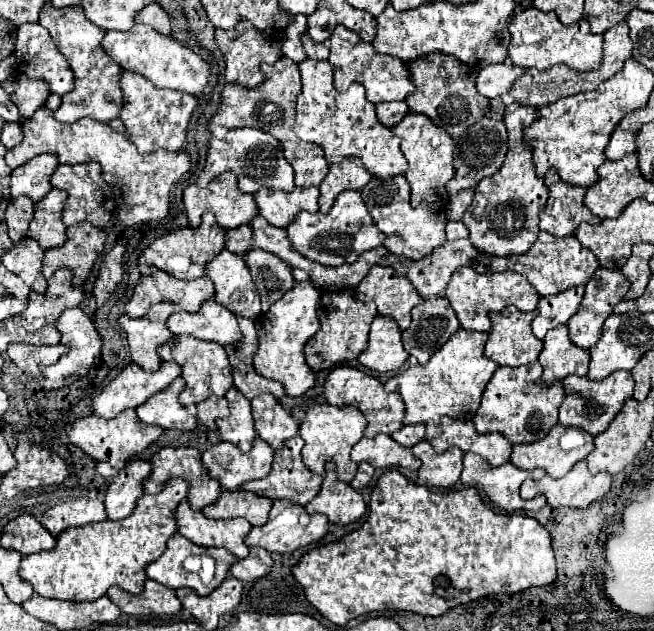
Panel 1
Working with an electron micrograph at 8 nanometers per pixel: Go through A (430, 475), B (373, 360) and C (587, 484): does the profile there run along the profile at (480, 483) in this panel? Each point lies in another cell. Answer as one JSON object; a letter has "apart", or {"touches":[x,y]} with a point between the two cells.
{"A":{"touches":[462,466]},"B":"apart","C":{"touches":[534,496]}}

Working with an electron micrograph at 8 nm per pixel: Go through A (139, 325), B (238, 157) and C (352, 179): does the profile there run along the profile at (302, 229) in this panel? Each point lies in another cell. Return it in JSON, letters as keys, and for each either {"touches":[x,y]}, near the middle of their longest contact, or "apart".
{"A":"apart","B":"apart","C":{"touches":[337,197]}}

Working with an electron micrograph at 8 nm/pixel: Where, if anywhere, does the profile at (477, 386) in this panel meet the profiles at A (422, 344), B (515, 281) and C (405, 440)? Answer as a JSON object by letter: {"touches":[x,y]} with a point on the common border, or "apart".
{"A":{"touches":[439,348]},"B":{"touches":[473,331]},"C":{"touches":[414,424]}}

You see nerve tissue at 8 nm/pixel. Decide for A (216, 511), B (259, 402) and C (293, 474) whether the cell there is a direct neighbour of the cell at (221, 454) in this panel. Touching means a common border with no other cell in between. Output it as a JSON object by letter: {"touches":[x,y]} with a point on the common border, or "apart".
{"A":{"touches":[231,490]},"B":{"touches":[266,442]},"C":{"touches":[261,477]}}

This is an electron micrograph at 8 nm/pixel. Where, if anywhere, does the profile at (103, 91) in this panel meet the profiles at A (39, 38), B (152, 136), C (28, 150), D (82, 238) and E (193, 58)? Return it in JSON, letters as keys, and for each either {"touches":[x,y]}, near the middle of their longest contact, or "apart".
{"A":{"touches":[61,54]},"B":{"touches":[122,94]},"C":{"touches":[77,120]},"D":"apart","E":{"touches":[109,55]}}

